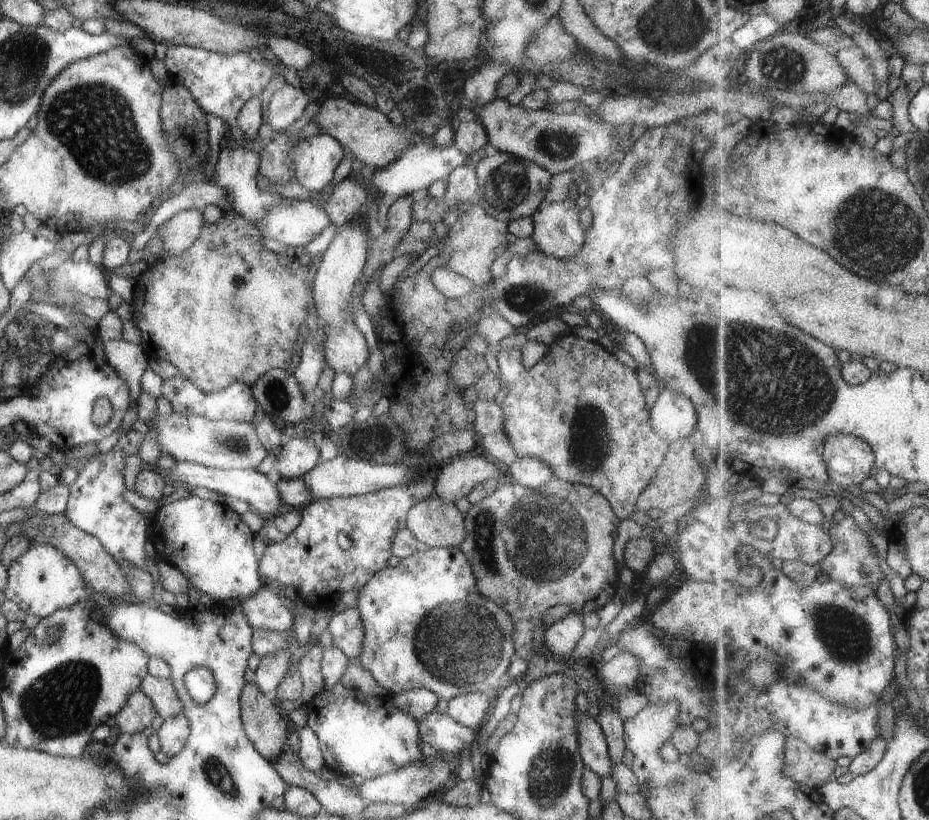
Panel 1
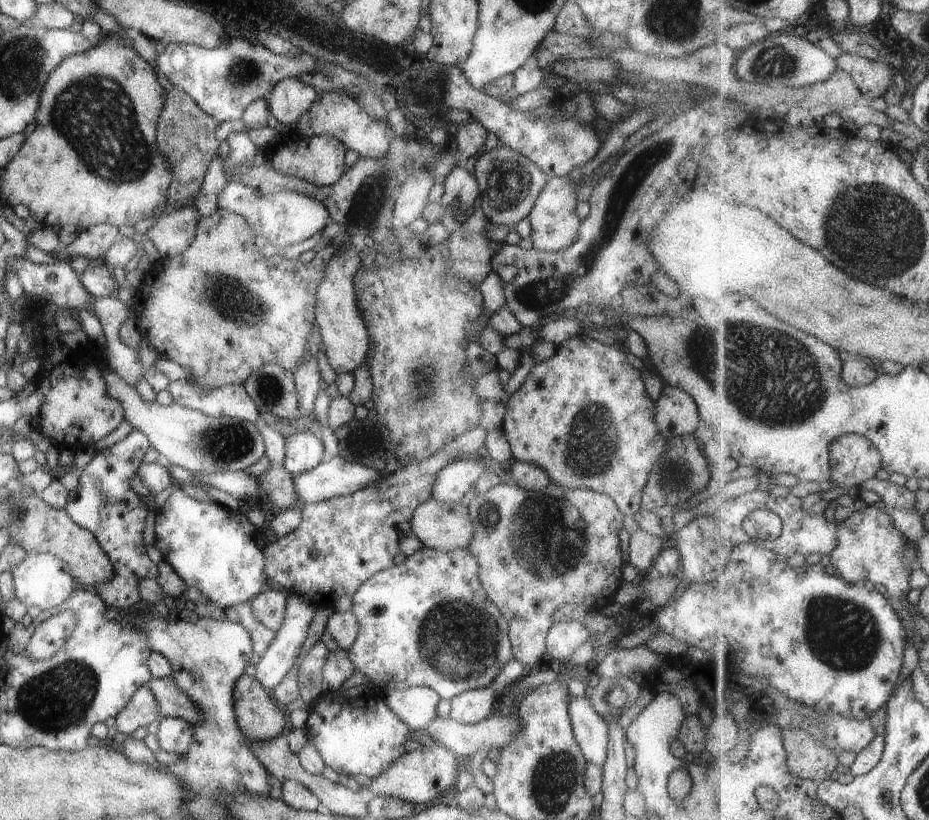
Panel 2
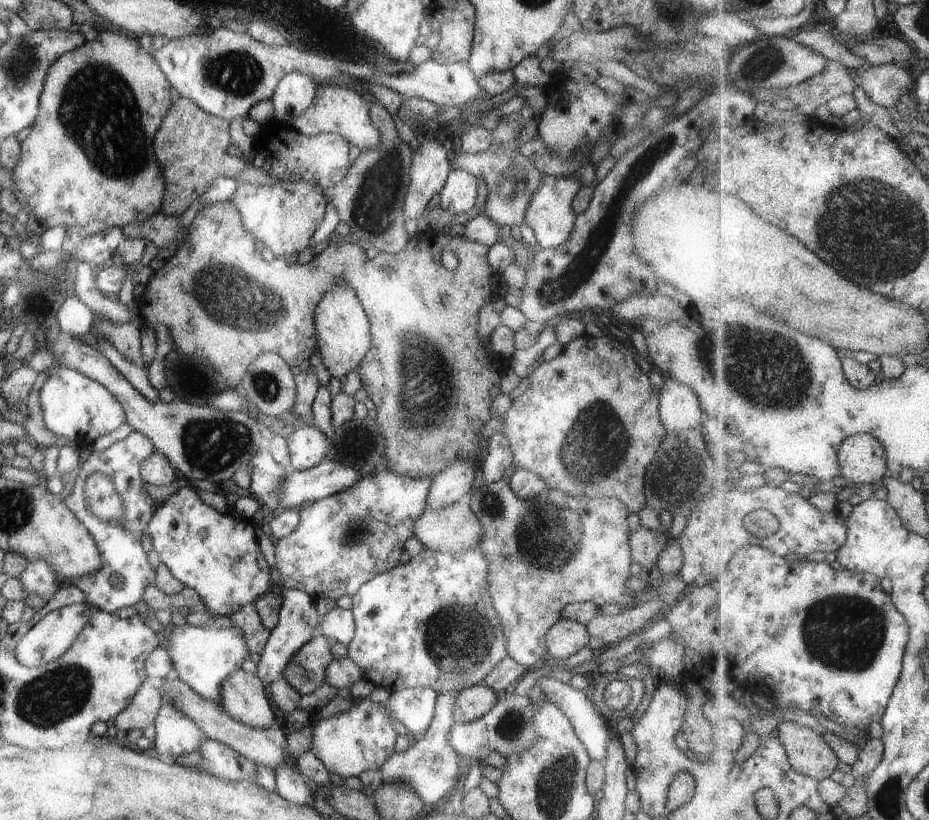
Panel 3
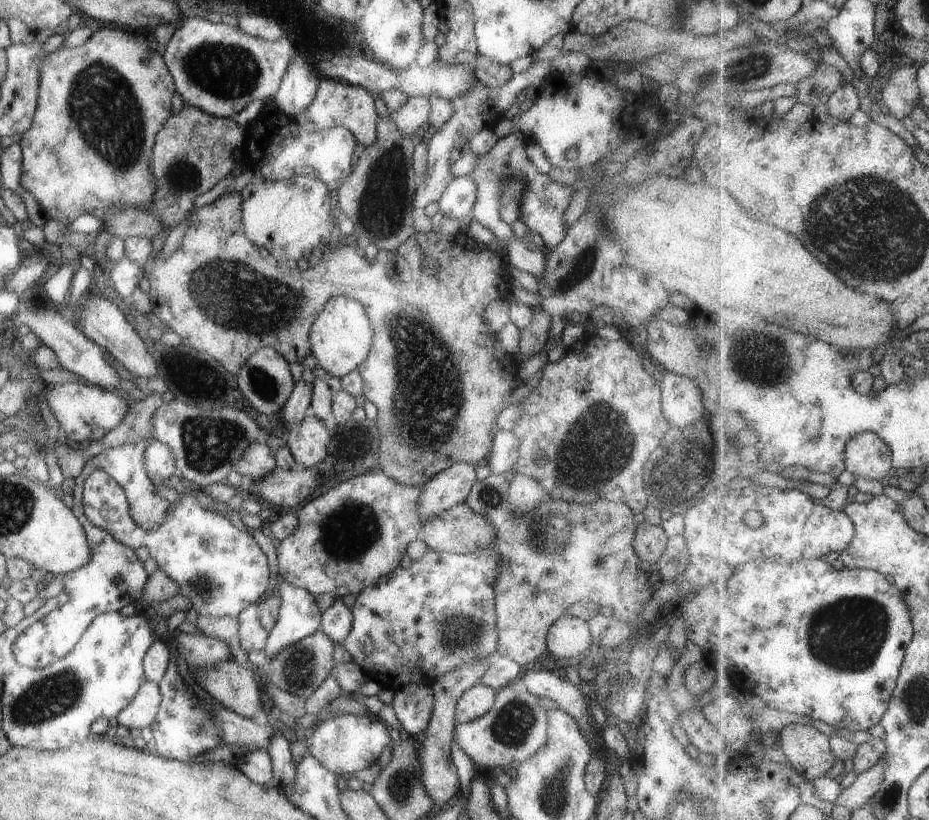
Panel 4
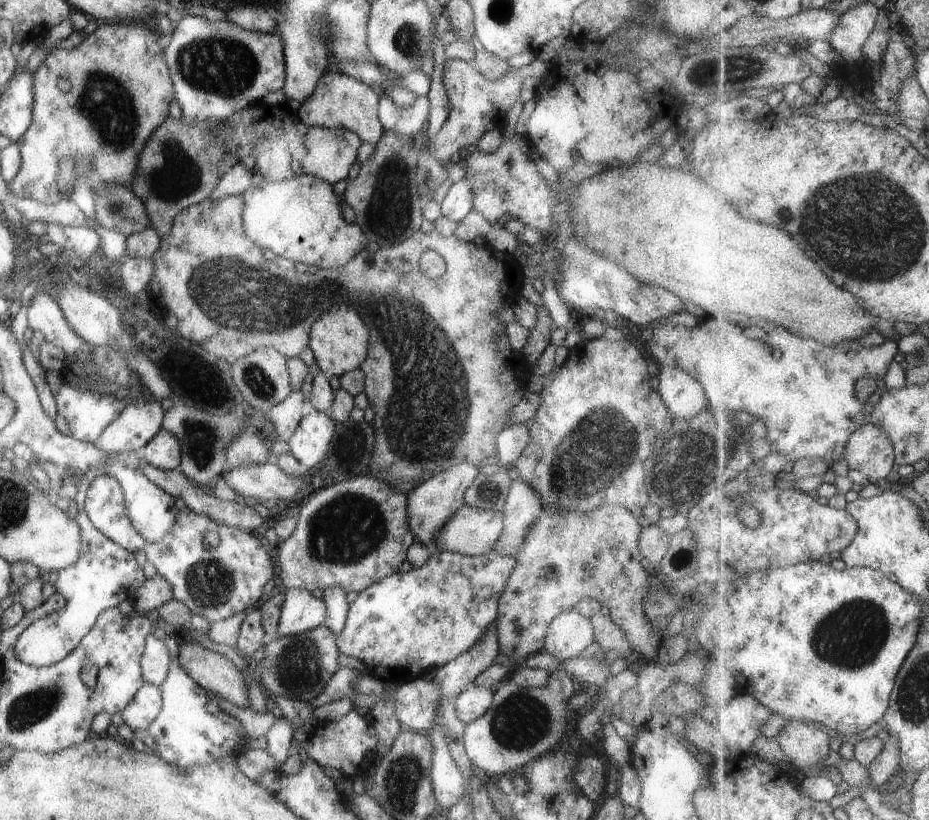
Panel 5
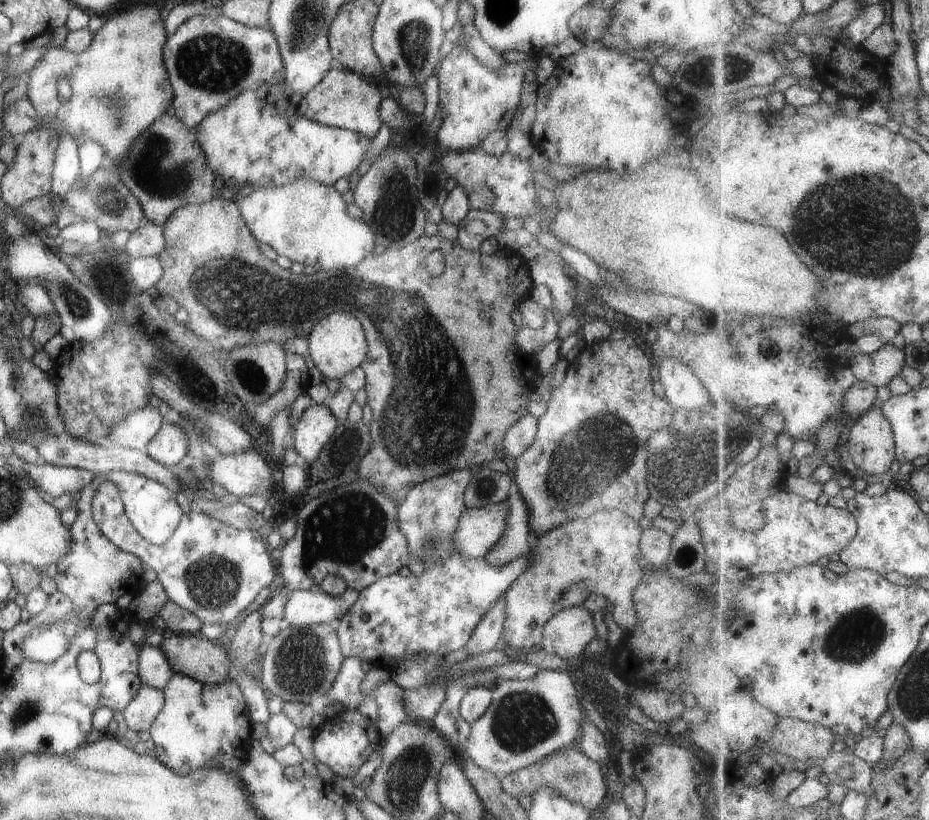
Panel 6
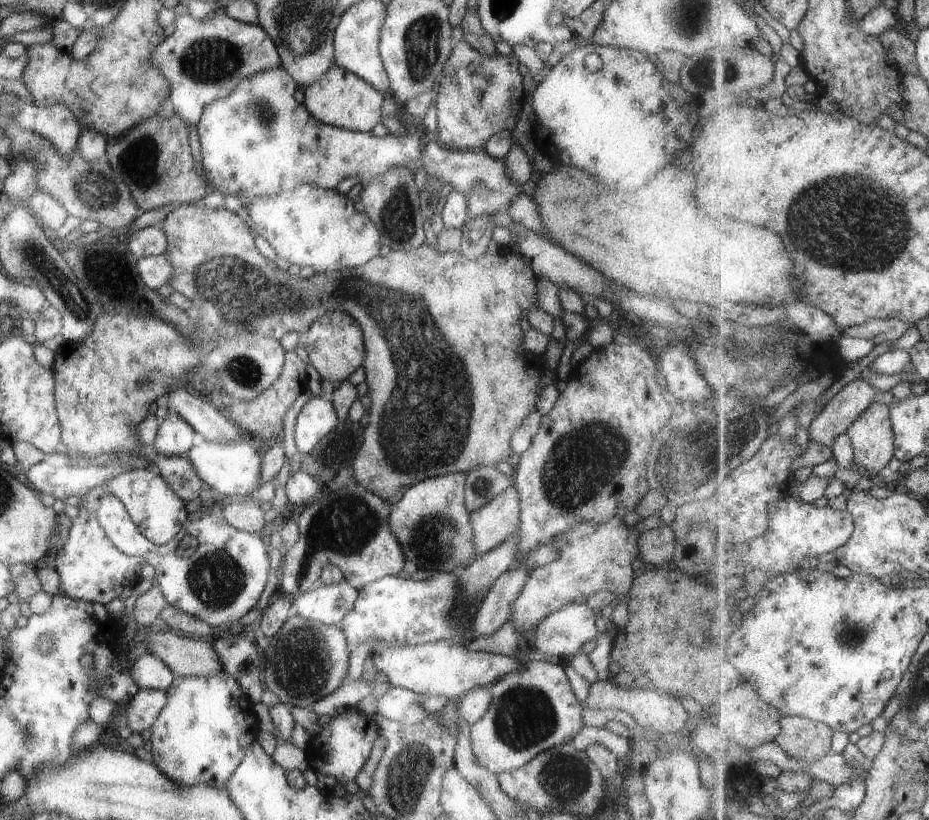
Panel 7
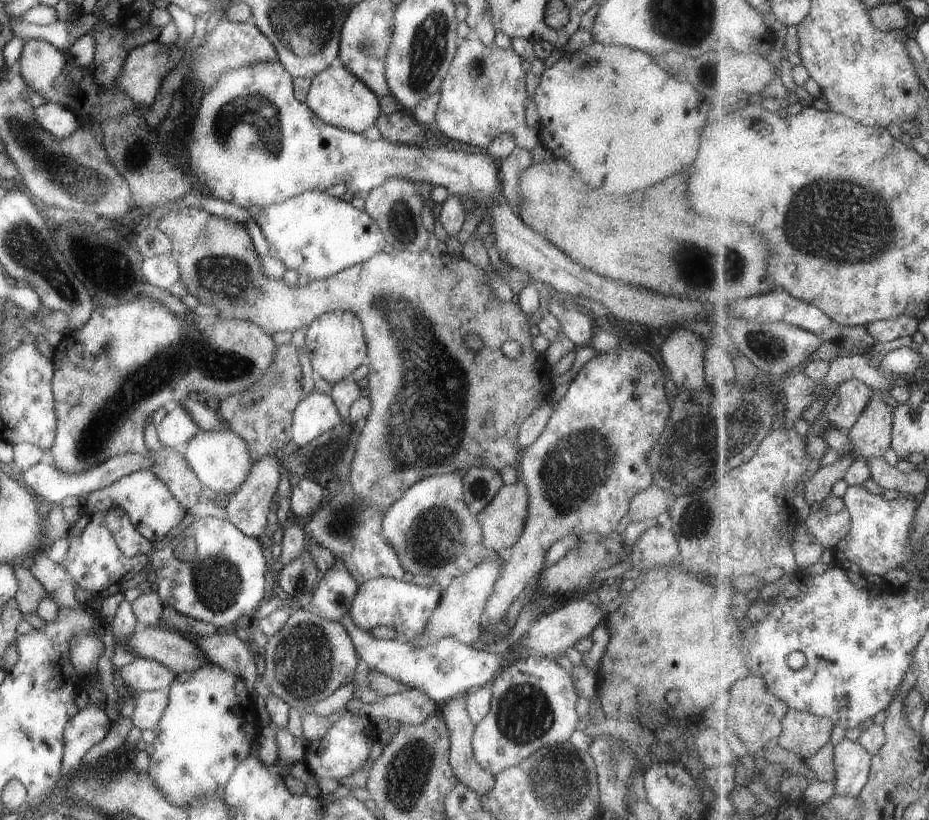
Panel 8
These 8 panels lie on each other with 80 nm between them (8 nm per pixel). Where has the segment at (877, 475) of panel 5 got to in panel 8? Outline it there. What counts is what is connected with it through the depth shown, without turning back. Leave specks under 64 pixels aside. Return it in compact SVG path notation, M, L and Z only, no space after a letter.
M878 393L850 428L848 435L853 441L854 450L861 454L860 459L885 456L885 452L892 448L894 412L895 408Z

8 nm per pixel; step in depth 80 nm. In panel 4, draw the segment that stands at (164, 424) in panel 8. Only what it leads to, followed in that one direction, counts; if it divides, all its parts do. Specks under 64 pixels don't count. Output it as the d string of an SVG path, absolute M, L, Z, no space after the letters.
M149 439L142 457L144 471L154 484L174 474L175 459L166 444Z

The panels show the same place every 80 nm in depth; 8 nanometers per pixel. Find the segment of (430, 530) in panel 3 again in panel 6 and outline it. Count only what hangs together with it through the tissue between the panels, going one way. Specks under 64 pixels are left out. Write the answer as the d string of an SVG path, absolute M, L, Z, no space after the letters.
M505 502L489 504L485 508L464 508L452 536L456 552L463 557L481 559L503 534L507 516Z

